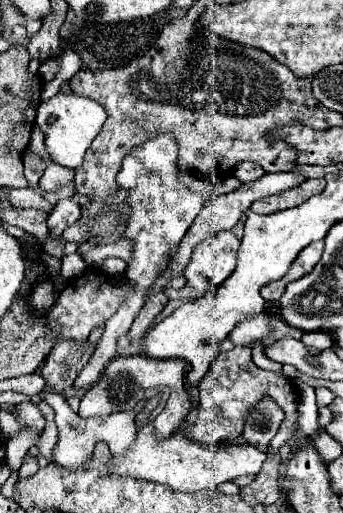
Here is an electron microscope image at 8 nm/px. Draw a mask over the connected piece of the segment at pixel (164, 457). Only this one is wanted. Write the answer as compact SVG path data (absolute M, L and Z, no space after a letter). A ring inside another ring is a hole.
M150 390L148 398L160 394L160 404L150 412L148 422L138 430L138 438L134 442L134 446L130 448L130 452L124 458L112 458L110 464L110 472L118 472L118 474L128 474L132 478L144 478L144 480L152 480L164 486L170 486L172 490L180 490L180 492L196 492L196 490L204 490L204 488L214 488L222 482L234 480L238 476L244 474L258 474L266 454L260 452L254 446L248 444L228 444L224 448L208 448L202 446L198 442L188 440L184 434L176 432L174 436L166 438L166 440L156 440L154 438L154 418L158 416L158 412L162 412L164 404L166 404L166 394L160 390Z

